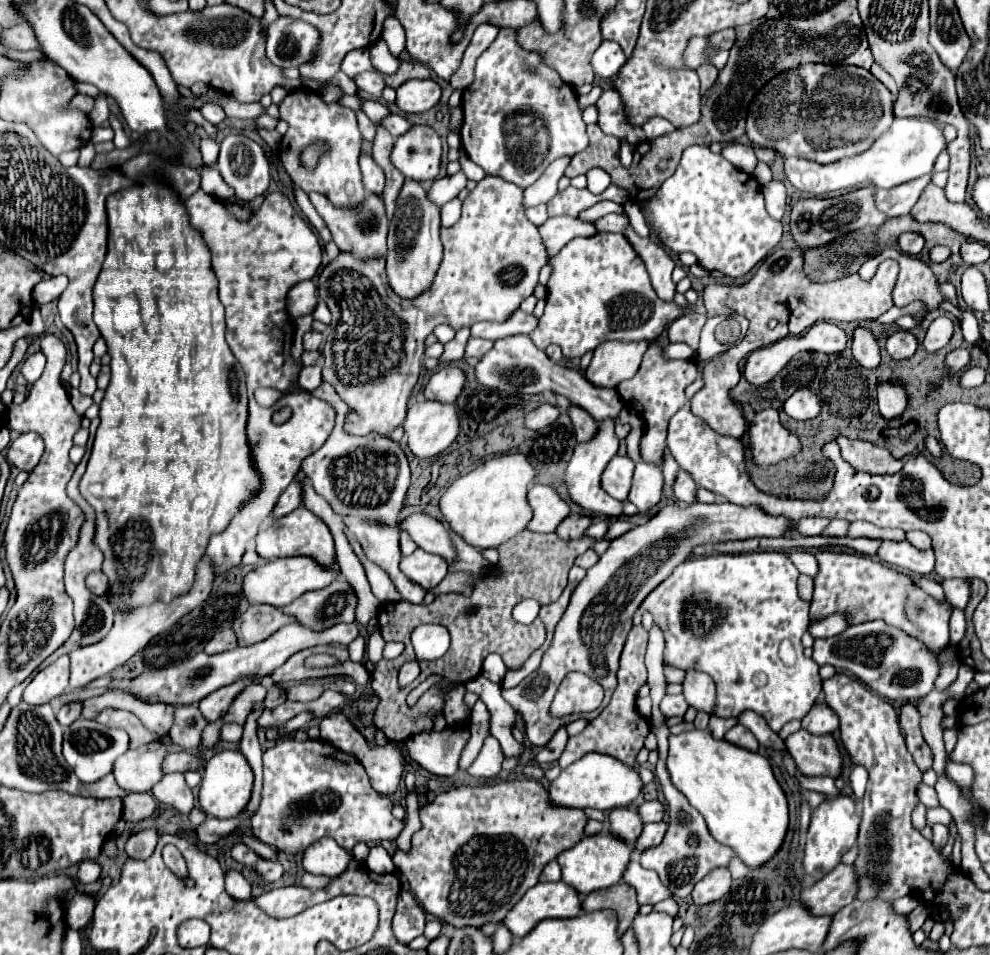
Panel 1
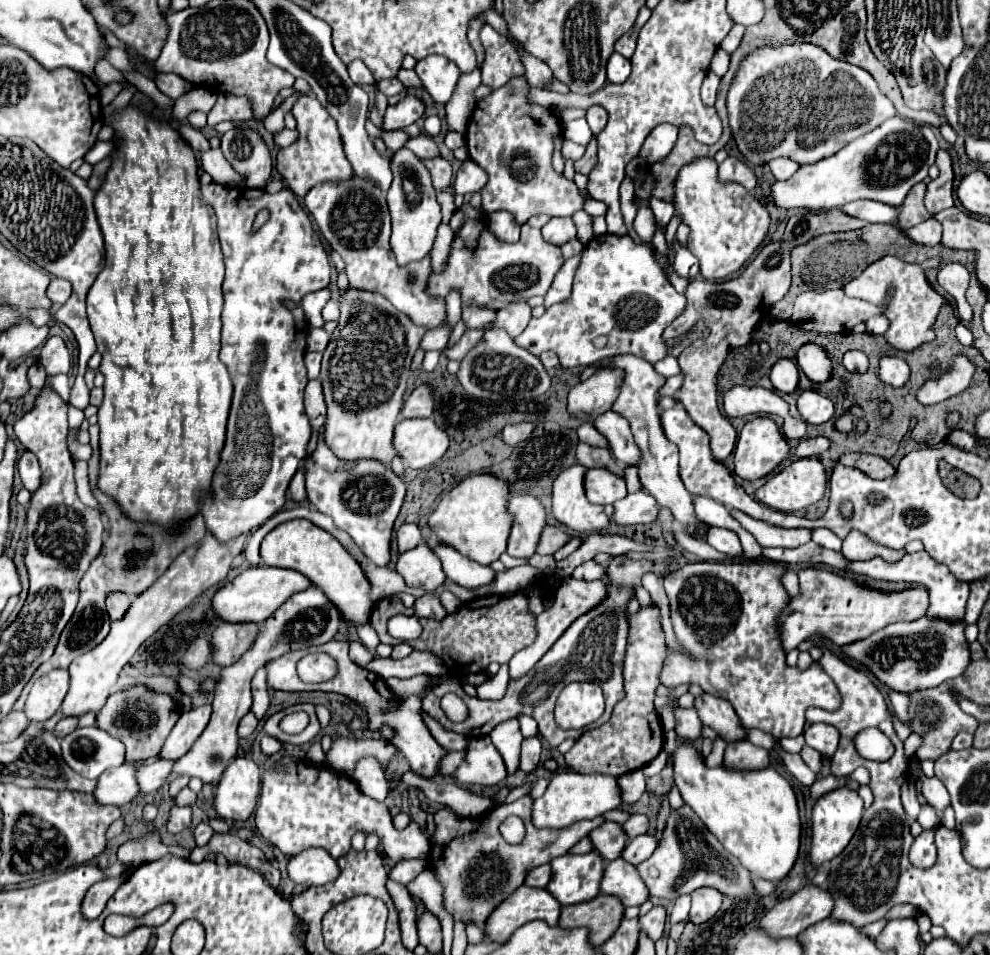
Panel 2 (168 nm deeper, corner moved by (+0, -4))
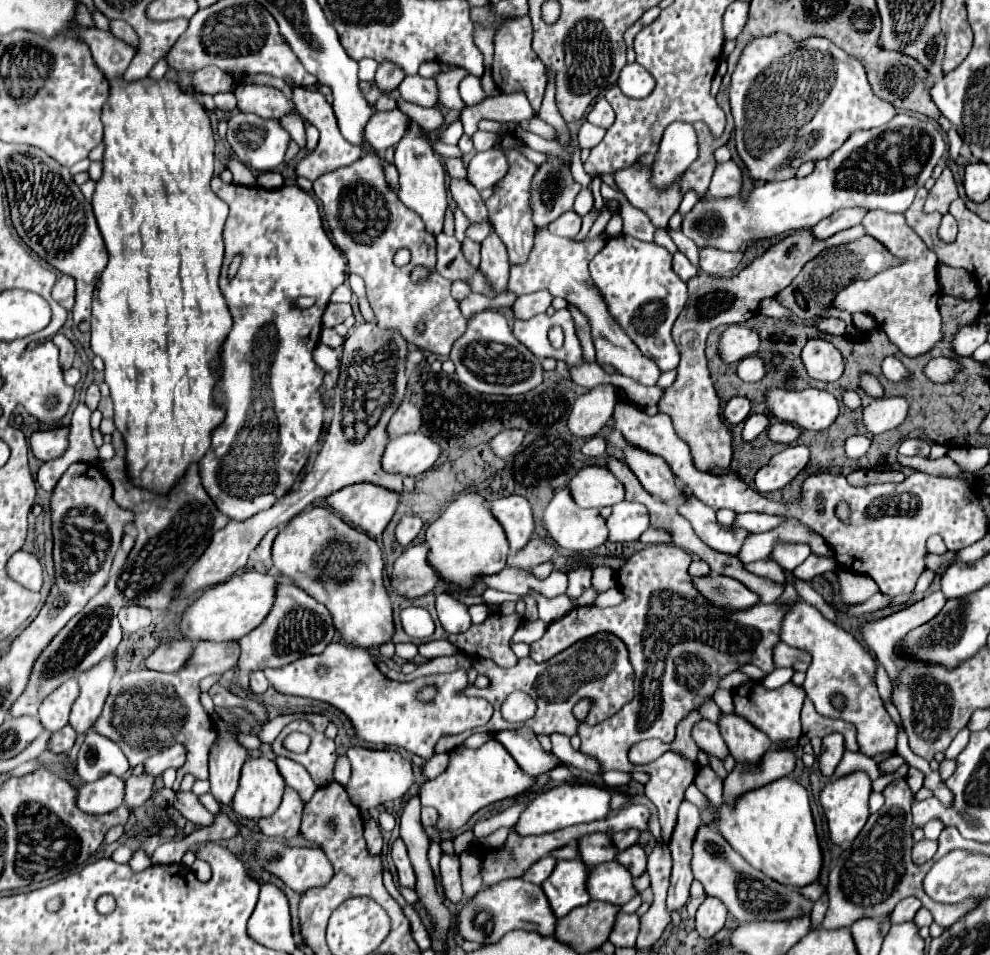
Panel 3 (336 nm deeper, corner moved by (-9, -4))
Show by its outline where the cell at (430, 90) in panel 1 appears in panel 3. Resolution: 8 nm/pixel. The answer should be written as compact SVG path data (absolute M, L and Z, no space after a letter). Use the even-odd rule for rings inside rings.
M400 110L376 112L364 128L364 140L374 152L382 154L386 148L398 144L398 140L406 132L406 122L410 122L410 118Z

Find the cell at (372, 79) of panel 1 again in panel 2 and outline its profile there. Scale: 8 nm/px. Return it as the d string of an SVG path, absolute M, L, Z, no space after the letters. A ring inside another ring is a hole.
M389 78L389 80L379 80L377 82L377 88L385 94L385 96L395 96L399 94L401 90L405 90L405 86L397 80L397 78Z

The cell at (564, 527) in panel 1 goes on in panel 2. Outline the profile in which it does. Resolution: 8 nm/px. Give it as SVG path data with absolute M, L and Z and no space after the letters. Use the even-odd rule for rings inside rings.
M547 526L541 534L541 544L537 546L539 554L555 554L559 548L563 548L569 542L569 534L563 532L559 526Z

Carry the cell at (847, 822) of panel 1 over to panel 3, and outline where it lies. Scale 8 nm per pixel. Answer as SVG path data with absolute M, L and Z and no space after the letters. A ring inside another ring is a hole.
M858 770L852 774L846 774L830 784L826 784L820 792L820 804L826 812L828 818L828 828L830 828L830 838L834 844L844 844L852 842L858 832L864 828L870 812L868 812L868 796L872 794L872 780L868 778L866 772Z

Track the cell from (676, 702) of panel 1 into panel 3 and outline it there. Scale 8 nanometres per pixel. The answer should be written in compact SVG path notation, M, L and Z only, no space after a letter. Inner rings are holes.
M702 720L700 724L694 726L692 738L696 740L698 748L704 748L710 756L716 756L718 760L724 760L728 756L728 748L726 748L716 724L712 724L708 720Z

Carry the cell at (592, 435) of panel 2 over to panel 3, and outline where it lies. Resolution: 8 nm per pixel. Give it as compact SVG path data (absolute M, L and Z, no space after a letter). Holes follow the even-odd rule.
M592 436L592 438L586 440L584 446L582 446L582 454L584 454L586 458L604 456L604 452L606 452L606 440L600 438L600 436Z

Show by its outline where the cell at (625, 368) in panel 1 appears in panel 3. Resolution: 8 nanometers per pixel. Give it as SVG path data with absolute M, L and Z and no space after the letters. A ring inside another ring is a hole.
M606 384L592 388L588 394L580 396L572 406L572 412L568 416L568 432L578 438L596 436L602 426L610 420L616 402L616 388L608 388Z

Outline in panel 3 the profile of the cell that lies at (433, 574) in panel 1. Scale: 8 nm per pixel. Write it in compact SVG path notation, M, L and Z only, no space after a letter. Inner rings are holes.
M426 544L408 546L394 562L390 584L398 596L420 598L430 594L438 584L438 574L426 564L426 552Z

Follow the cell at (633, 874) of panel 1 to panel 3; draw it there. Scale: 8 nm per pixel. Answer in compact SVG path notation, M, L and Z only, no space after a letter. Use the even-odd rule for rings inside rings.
M606 862L590 868L586 890L592 900L610 902L618 908L638 894L634 892L630 872L626 872L626 868L622 868L618 862Z

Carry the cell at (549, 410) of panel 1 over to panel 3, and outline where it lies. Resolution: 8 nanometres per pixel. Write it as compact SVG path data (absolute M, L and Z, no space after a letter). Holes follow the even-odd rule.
M502 430L500 434L496 434L492 440L490 440L490 450L498 456L498 458L508 458L512 456L518 446L522 444L522 436L524 432L522 430Z

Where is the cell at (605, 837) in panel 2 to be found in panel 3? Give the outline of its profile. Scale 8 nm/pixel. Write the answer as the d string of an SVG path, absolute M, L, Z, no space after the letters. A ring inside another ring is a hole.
M602 832L582 836L580 840L576 840L576 846L578 846L580 860L588 868L594 868L598 864L610 862L616 856L616 848L614 848L614 844L610 844L610 836L602 834Z

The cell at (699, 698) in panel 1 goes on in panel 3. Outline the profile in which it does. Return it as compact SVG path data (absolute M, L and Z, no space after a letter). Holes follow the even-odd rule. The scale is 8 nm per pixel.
M722 714L718 726L730 754L740 764L756 766L760 764L762 756L772 748L770 740L766 740L766 736L758 732L758 728L746 724L746 720L742 720L738 714Z

